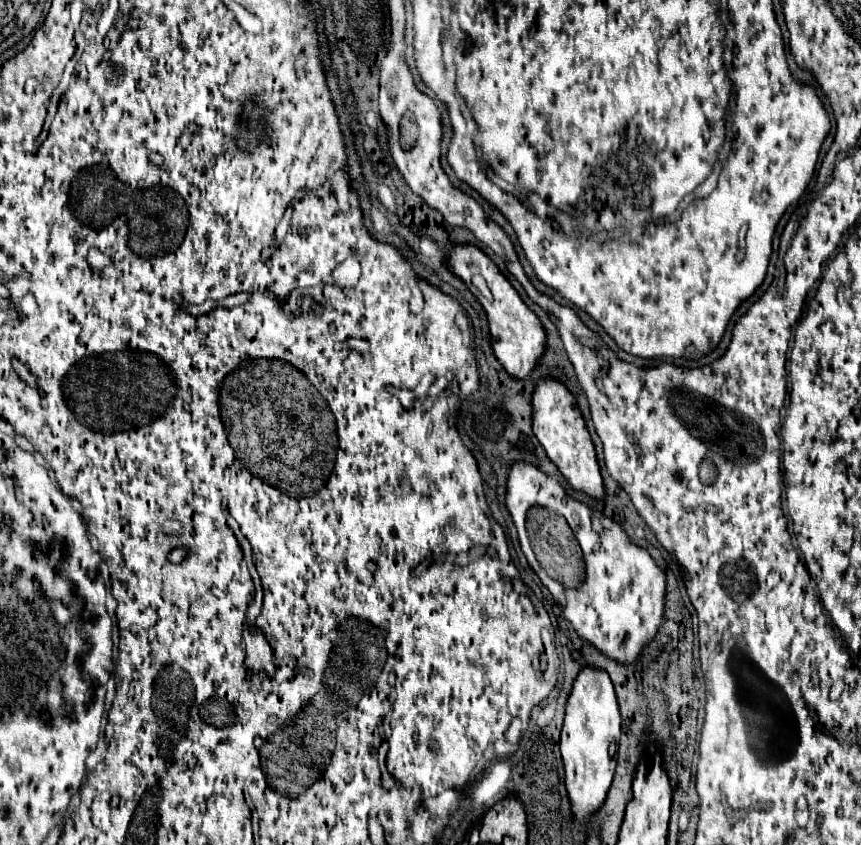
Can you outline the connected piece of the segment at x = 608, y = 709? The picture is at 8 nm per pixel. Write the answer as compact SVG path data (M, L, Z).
M582 667L572 683L566 701L566 715L560 741L560 751L566 769L566 789L570 795L572 811L582 825L590 821L590 815L596 809L600 809L612 785L618 739L620 739L620 711L612 681L604 669Z

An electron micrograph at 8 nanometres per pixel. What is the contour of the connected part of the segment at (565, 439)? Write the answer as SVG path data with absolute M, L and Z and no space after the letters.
M546 379L538 381L532 391L532 431L542 443L544 451L548 453L550 461L560 469L560 473L568 479L568 483L588 493L590 497L602 499L604 497L604 485L602 475L598 469L594 445L590 439L590 433L586 429L586 423L580 415L580 409L576 409L576 399L566 389L566 385L558 379Z

